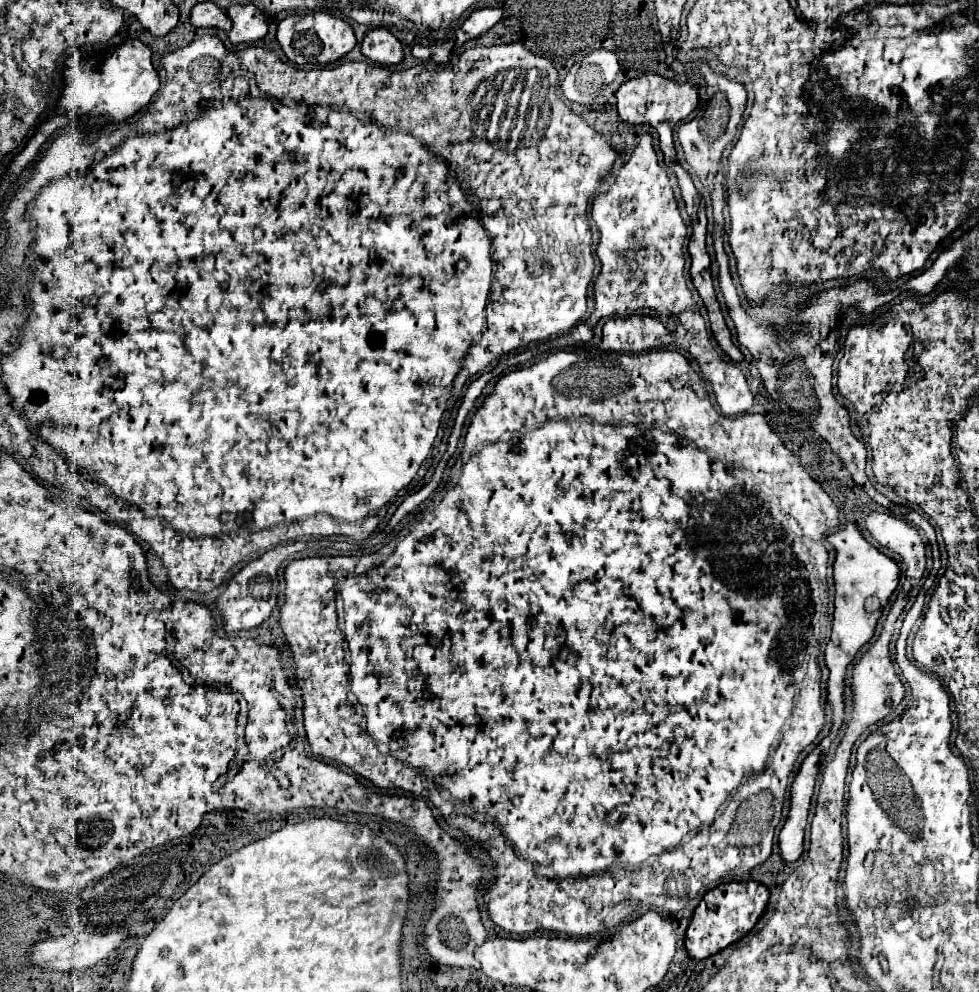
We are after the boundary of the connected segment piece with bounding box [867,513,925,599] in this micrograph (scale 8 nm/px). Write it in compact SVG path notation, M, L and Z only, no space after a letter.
M871 513L867 517L867 531L883 547L897 553L905 563L905 583L899 593L901 597L909 595L909 589L919 585L925 573L925 545L915 527L907 521L891 517L887 513Z

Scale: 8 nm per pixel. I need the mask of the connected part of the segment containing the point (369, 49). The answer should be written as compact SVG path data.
M383 27L367 31L367 35L361 43L361 51L367 59L371 59L373 63L379 63L379 65L395 65L395 63L403 61L401 43L397 41L395 35L391 35Z

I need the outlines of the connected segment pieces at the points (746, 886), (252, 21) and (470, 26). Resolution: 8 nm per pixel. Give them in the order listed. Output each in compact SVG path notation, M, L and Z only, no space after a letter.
M731 881L711 889L701 899L687 929L685 945L689 955L693 959L705 959L745 937L755 927L759 917L767 911L767 903L769 903L769 889L757 881L743 881L743 883Z
M231 5L227 15L233 23L229 33L229 41L233 45L239 43L253 43L267 35L267 21L265 15L255 5Z
M477 9L469 15L469 19L461 25L469 39L479 37L481 33L489 31L501 19L501 9Z

